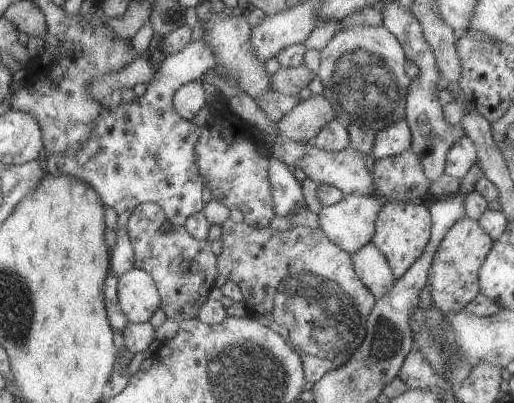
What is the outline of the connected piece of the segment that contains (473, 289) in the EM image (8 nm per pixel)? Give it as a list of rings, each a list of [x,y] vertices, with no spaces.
[[[468,217],[458,219],[436,247],[428,269],[426,285],[430,289],[432,306],[442,314],[461,311],[478,293],[477,274],[484,262],[492,239],[478,226],[477,221]]]

